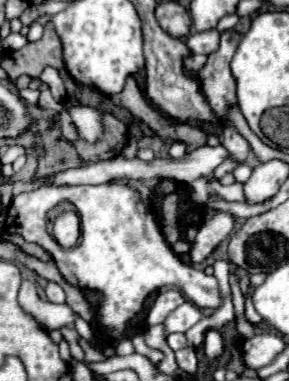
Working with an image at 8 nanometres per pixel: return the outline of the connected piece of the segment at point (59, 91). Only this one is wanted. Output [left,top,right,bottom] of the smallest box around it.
[40,67,66,101]

